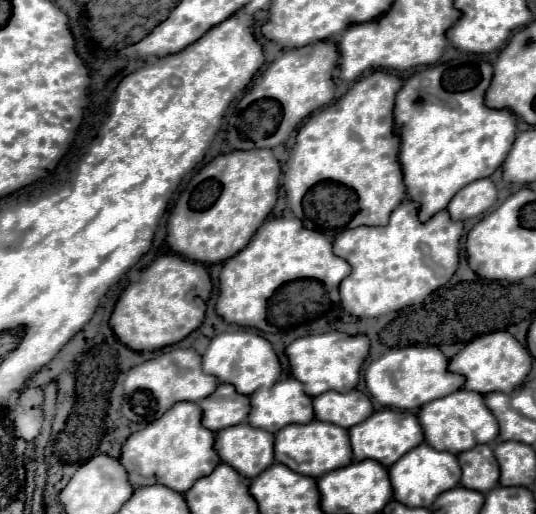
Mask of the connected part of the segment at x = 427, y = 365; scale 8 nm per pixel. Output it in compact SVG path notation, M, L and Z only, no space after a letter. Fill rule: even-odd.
M407 346L391 348L381 358L373 360L365 370L365 384L371 396L387 408L417 412L423 404L443 398L465 384L465 376L447 370L447 358L437 346Z

